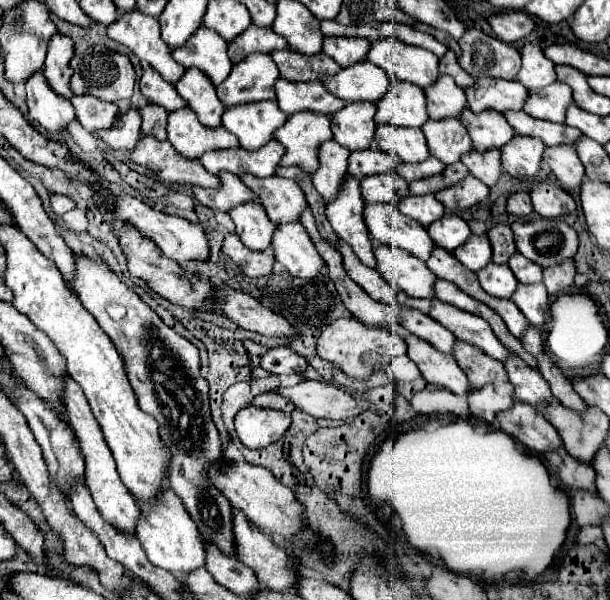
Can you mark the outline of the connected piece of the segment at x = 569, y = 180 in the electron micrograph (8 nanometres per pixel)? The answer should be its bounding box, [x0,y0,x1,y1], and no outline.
[544,146,584,192]

